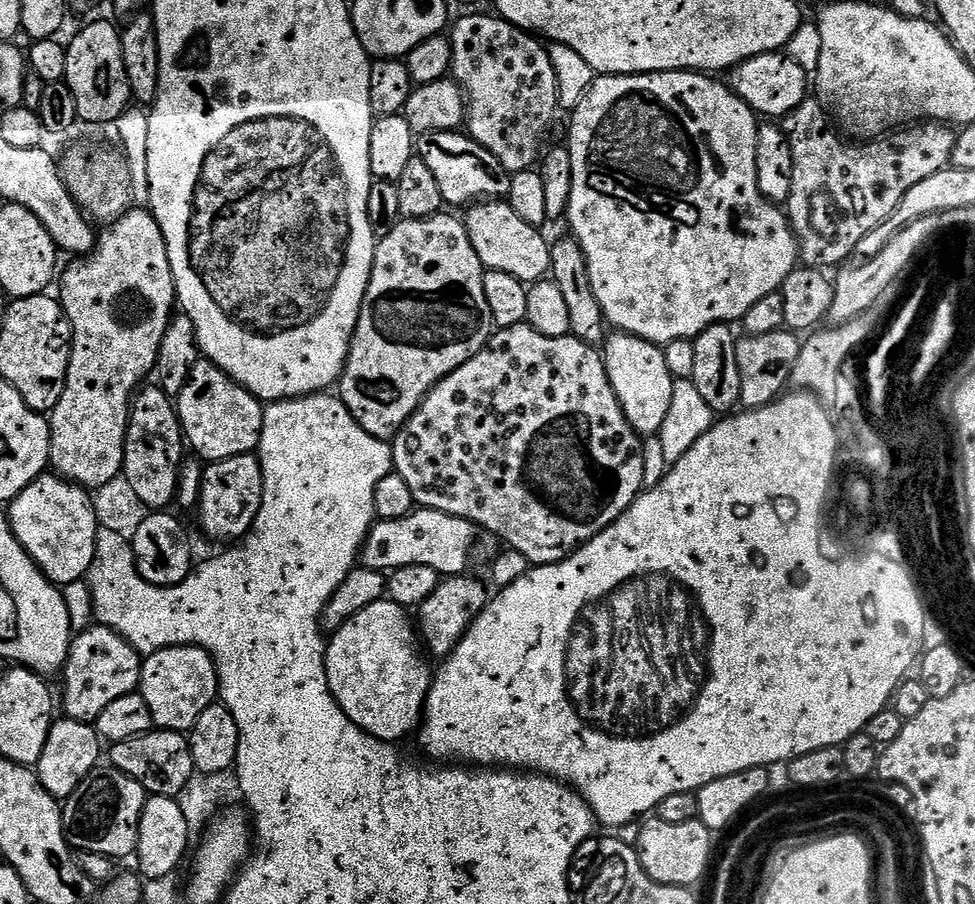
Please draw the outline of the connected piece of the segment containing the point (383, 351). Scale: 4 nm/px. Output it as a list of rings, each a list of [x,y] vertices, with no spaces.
[[[437,214],[421,220],[401,219],[379,237],[372,277],[352,332],[352,345],[344,372],[338,381],[338,395],[350,414],[374,438],[391,441],[412,417],[428,391],[458,366],[470,362],[494,335],[486,290],[482,290],[485,267],[478,258],[458,215]]]

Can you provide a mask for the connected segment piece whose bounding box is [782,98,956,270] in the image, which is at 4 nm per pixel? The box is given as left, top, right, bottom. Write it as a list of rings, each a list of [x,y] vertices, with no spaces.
[[[816,98],[804,100],[802,106],[783,117],[782,131],[794,158],[786,215],[792,231],[796,233],[798,256],[803,267],[821,270],[829,270],[835,264],[843,265],[843,260],[855,253],[862,238],[894,214],[908,190],[924,178],[947,169],[952,163],[956,145],[956,132],[949,125],[939,122],[917,122],[885,135],[882,142],[849,142],[834,127],[823,104]]]

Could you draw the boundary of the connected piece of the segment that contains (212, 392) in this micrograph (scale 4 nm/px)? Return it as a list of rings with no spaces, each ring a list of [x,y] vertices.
[[[197,362],[174,407],[180,414],[180,428],[187,447],[191,451],[193,448],[201,456],[201,461],[246,456],[260,447],[265,405],[241,384],[231,380],[217,364]]]

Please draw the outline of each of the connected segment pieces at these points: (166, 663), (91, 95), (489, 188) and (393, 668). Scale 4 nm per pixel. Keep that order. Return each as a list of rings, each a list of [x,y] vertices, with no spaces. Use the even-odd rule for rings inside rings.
[[[175,644],[172,648],[158,650],[140,665],[138,695],[146,702],[146,706],[150,706],[153,725],[165,732],[191,733],[198,718],[202,718],[202,710],[217,703],[219,687],[220,680],[216,677],[216,661],[205,648],[198,648],[194,644]]]
[[[96,20],[79,29],[77,37],[66,49],[66,74],[63,83],[70,86],[74,103],[83,123],[112,126],[130,107],[132,91],[126,78],[126,62],[122,62],[121,29],[108,20]]]
[[[463,131],[454,132],[427,132],[418,137],[416,152],[430,166],[434,179],[438,181],[438,187],[442,189],[442,198],[445,205],[484,202],[489,198],[507,197],[512,181],[512,173],[507,172],[477,140],[465,134]]]
[[[383,598],[375,601],[365,609],[358,610],[341,628],[331,633],[324,653],[326,678],[338,706],[342,706],[342,710],[363,732],[385,742],[396,742],[392,740],[400,740],[417,731],[434,675],[433,669],[424,665],[425,653],[418,643],[413,617],[411,620],[408,616],[411,615],[406,609],[392,600]]]

